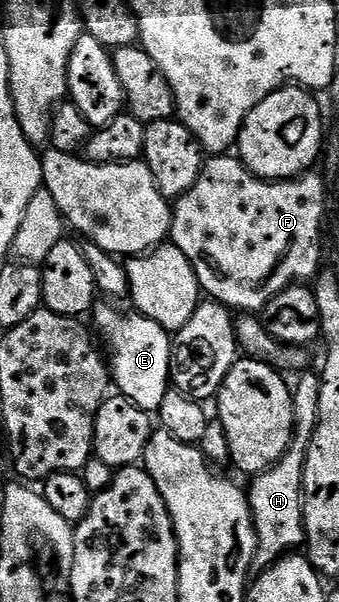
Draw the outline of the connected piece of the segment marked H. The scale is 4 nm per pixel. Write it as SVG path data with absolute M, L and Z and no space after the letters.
M307 371L299 382L294 382L295 398L295 440L285 451L285 455L273 467L258 474L249 488L251 514L255 520L255 534L259 546L255 552L256 570L270 569L276 561L288 556L292 551L304 544L303 532L303 472L307 462L307 446L315 434L315 425L319 422L319 400L321 387L319 373Z

